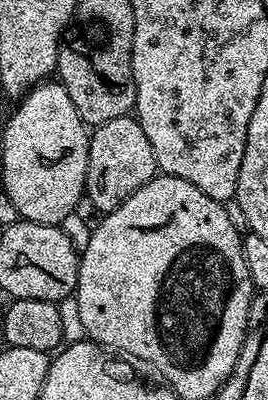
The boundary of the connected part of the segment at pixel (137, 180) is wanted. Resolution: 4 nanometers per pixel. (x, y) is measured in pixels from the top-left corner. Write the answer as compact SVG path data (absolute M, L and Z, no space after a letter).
M131 115L113 117L113 121L105 121L90 132L90 137L85 199L86 202L91 202L99 213L106 213L117 209L121 201L133 197L133 193L137 193L141 185L155 178L157 168L153 145L149 145L149 137L145 137L145 129L141 129L139 120Z

